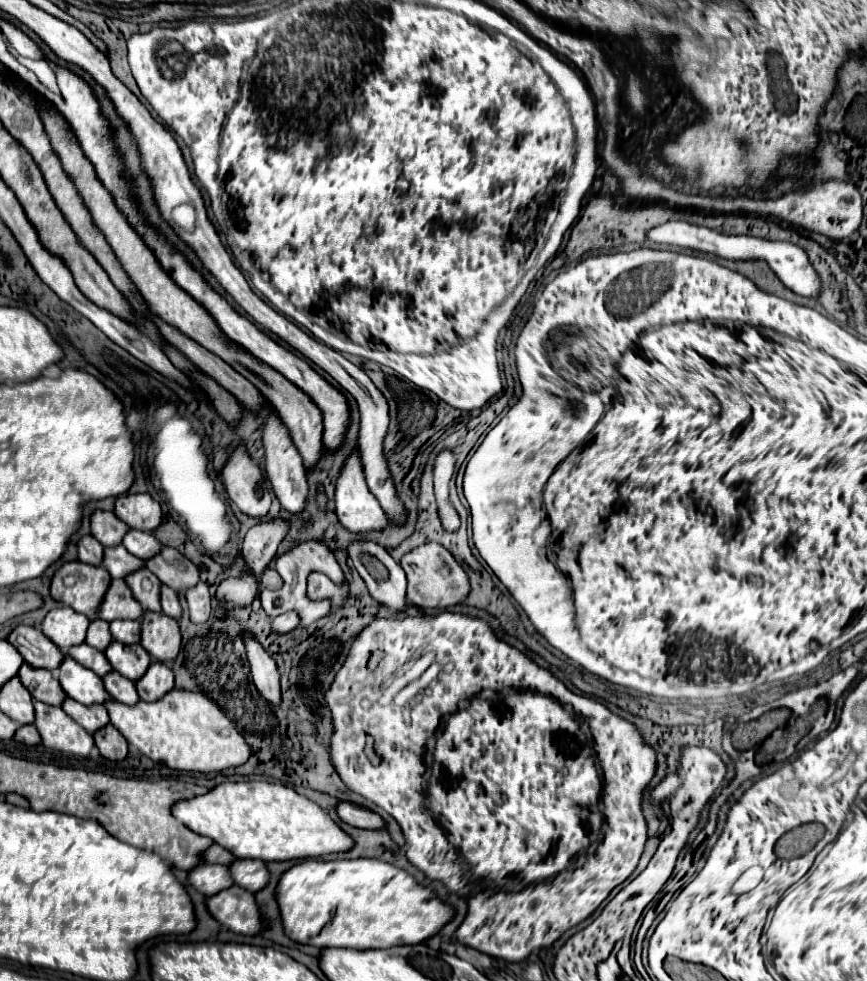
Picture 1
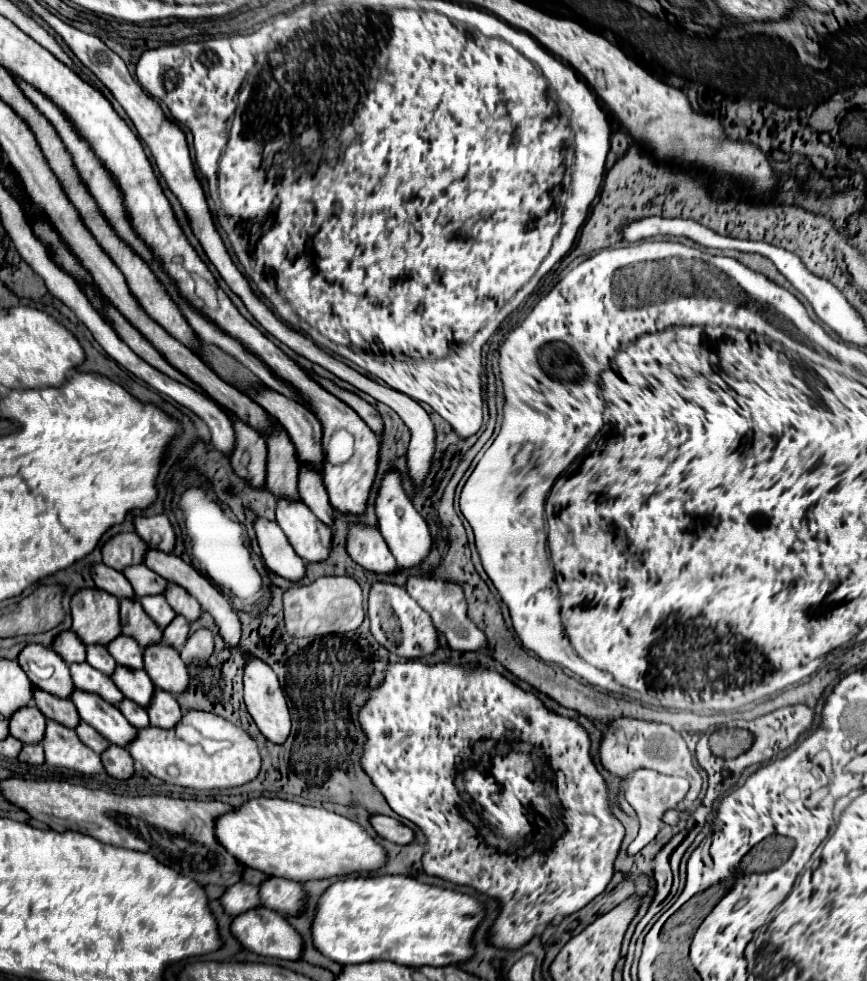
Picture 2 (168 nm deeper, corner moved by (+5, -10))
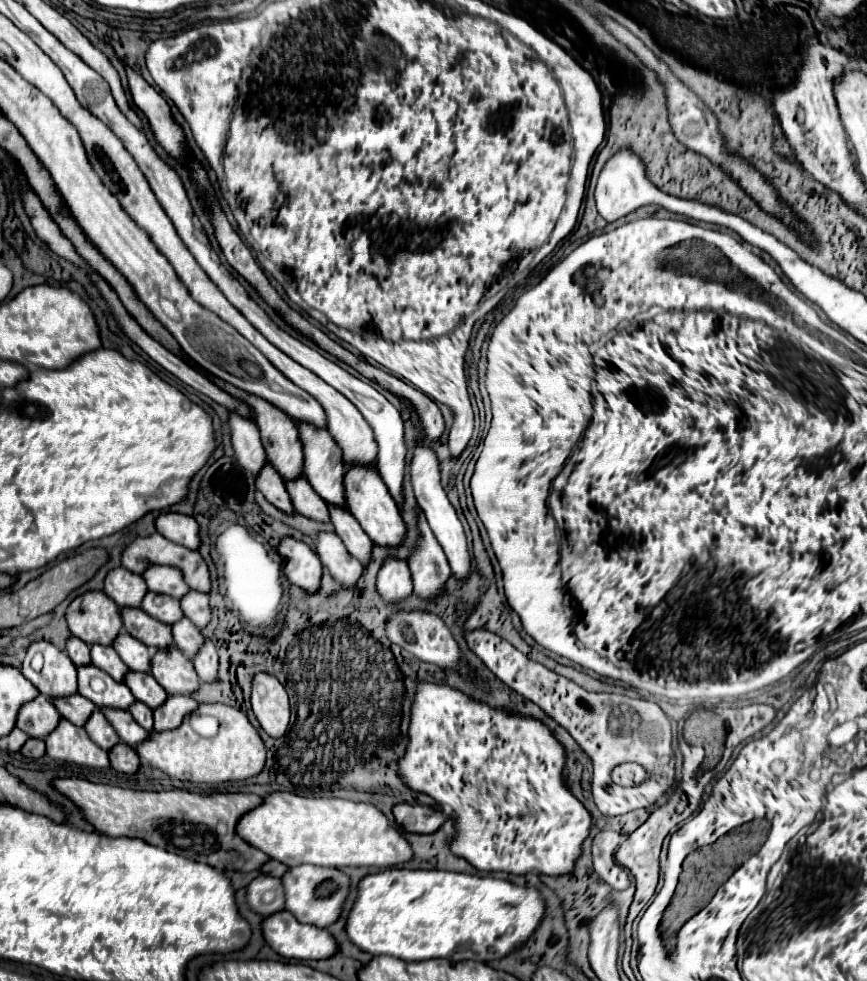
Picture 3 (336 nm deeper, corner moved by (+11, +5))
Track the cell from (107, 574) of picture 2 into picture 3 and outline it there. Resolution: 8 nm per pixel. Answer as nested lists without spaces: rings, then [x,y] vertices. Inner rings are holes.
[[[124,567],[108,571],[104,579],[104,593],[116,601],[118,607],[140,607],[148,587],[138,573],[130,573]]]

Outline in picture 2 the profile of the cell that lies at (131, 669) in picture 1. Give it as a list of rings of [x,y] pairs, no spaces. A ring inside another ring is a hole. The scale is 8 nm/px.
[[[118,666],[112,680],[124,692],[124,696],[128,700],[140,704],[142,708],[150,706],[152,696],[154,696],[154,684],[152,684],[152,680],[148,680],[148,674],[144,670],[132,672],[128,668]]]

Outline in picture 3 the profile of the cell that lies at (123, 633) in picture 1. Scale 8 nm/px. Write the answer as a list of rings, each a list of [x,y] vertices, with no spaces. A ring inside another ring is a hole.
[[[122,631],[118,635],[118,641],[114,641],[112,645],[118,655],[122,657],[122,661],[134,669],[134,671],[150,671],[150,653],[148,653],[148,647],[142,645],[142,641],[130,637],[130,633]]]

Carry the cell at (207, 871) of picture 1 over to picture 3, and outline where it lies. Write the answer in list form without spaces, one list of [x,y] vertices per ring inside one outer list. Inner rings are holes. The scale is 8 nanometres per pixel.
[[[258,875],[256,879],[252,879],[246,887],[246,903],[254,913],[262,917],[284,909],[284,893],[282,893],[280,879],[266,877],[266,875]],[[268,891],[274,891],[274,899],[270,903],[264,901],[264,895]]]

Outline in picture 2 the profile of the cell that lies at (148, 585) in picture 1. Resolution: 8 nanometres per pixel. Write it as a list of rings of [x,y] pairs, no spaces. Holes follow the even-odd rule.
[[[144,596],[140,598],[140,604],[144,608],[144,612],[164,630],[176,616],[176,612],[170,608],[170,604],[166,602],[164,596]]]

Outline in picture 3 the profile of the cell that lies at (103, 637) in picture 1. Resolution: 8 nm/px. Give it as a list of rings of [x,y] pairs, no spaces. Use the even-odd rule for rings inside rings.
[[[92,645],[90,647],[90,657],[92,657],[92,665],[106,671],[112,679],[116,679],[116,681],[124,679],[124,673],[128,669],[126,669],[126,665],[122,663],[122,659],[118,657],[118,653],[112,647],[108,647],[108,645]]]

